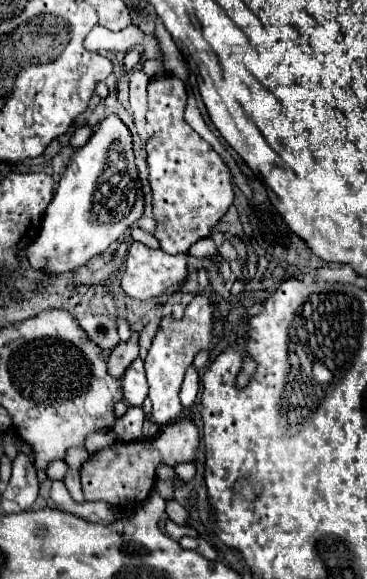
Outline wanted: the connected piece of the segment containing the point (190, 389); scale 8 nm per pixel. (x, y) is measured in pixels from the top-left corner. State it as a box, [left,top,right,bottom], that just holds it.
[180,365,198,409]

